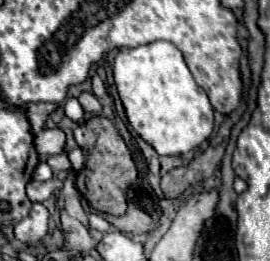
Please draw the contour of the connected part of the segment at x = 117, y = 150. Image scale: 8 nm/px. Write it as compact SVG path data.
M93 117L85 121L83 125L75 127L75 141L87 153L85 167L77 173L77 179L75 179L79 193L89 201L93 209L101 213L125 215L127 213L127 191L137 181L137 169L113 121L109 121L107 117Z

